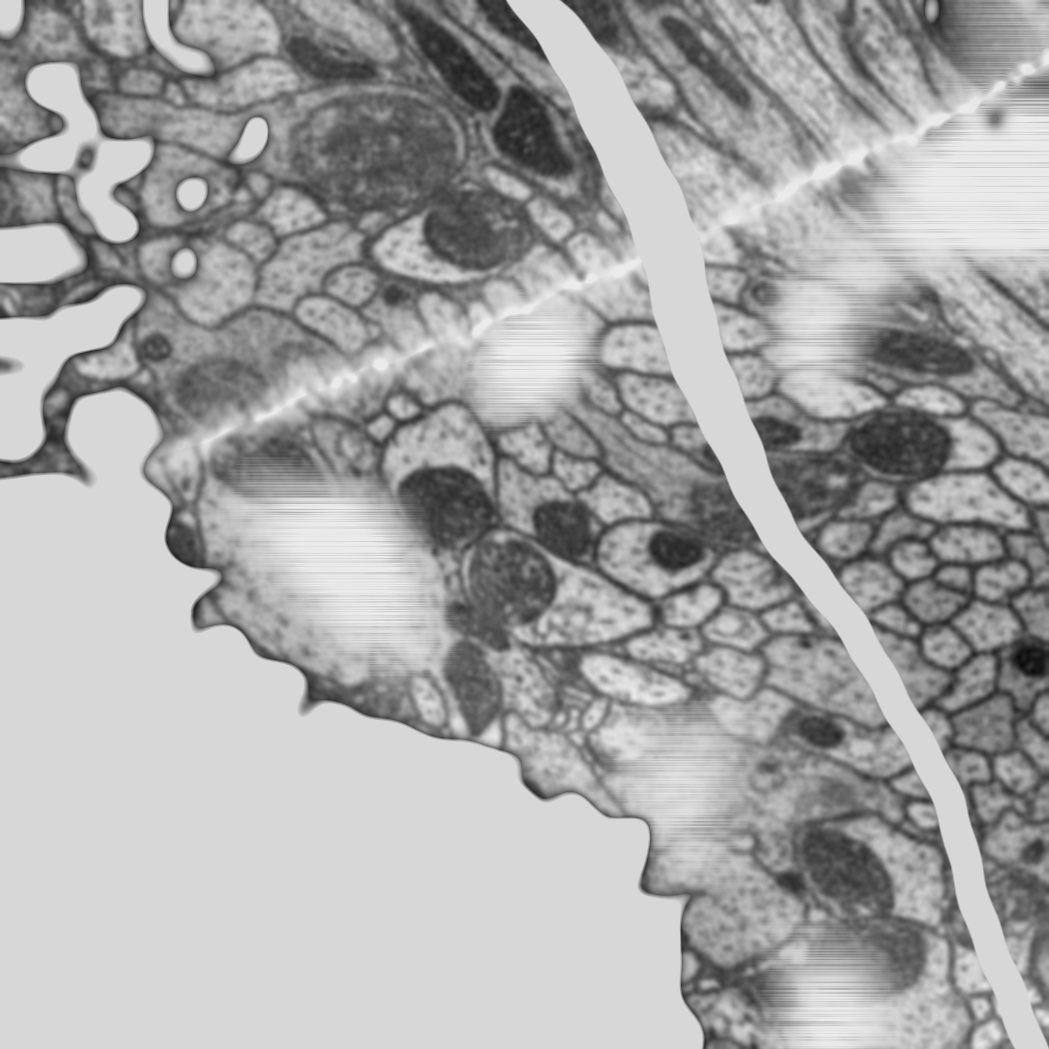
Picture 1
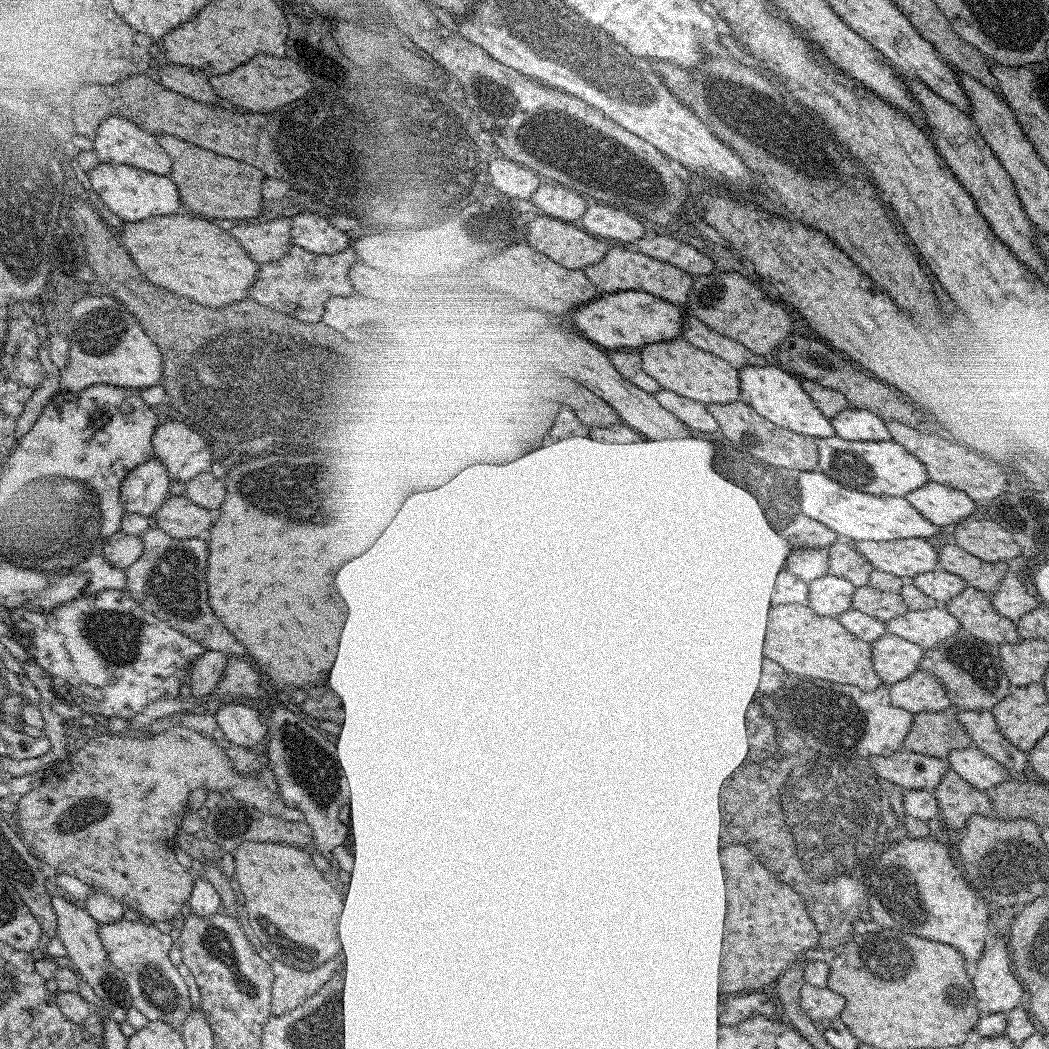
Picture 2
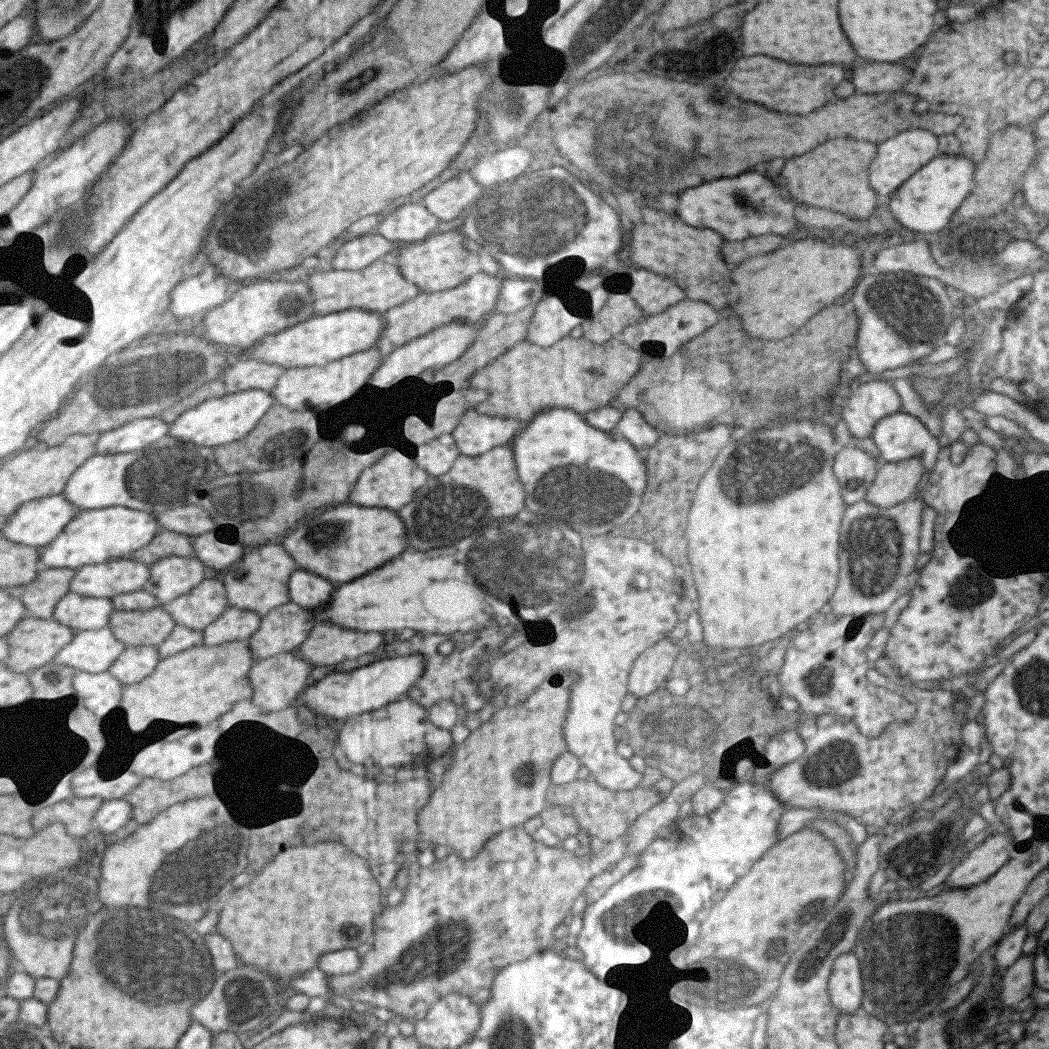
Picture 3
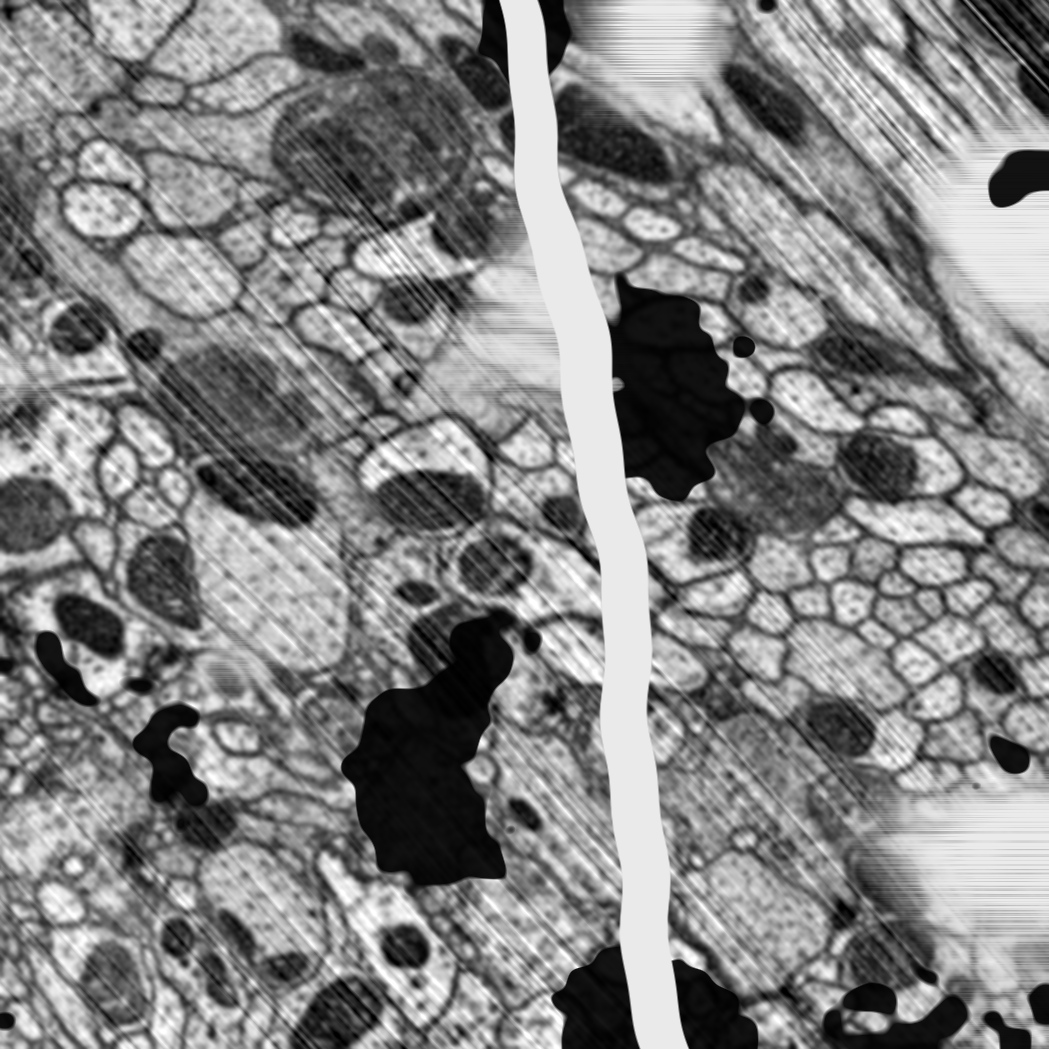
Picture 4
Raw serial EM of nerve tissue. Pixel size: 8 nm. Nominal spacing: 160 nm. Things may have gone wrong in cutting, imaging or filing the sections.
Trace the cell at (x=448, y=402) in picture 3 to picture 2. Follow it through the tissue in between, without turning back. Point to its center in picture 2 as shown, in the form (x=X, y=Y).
(x=593, y=412)

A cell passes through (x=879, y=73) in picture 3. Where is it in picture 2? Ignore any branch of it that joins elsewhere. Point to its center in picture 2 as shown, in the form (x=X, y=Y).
(x=191, y=83)

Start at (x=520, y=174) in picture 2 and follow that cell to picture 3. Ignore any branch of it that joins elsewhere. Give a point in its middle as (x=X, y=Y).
(x=513, y=162)

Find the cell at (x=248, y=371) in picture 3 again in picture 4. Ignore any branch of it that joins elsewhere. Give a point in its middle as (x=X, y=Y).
(x=770, y=359)

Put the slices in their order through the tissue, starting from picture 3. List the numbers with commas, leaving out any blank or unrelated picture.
3, 1, 4, 2

